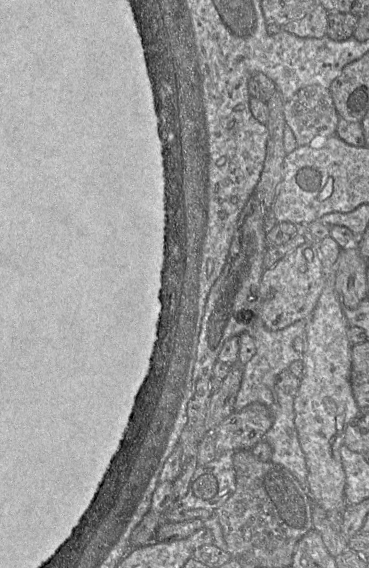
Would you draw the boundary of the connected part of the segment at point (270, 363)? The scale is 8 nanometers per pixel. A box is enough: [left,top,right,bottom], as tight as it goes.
[234,319,308,486]

